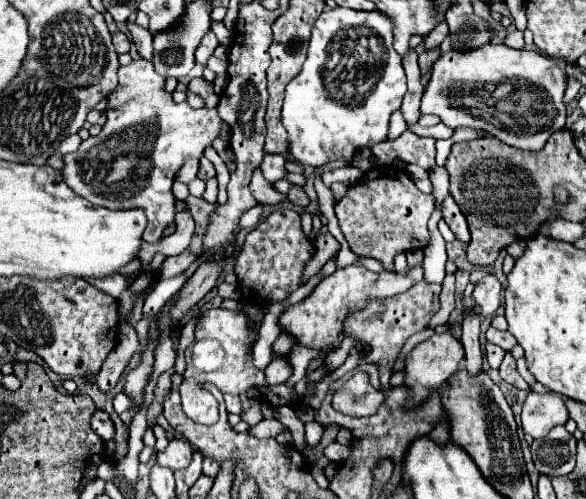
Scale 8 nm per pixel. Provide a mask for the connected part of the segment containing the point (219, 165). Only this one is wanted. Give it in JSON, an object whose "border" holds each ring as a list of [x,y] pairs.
{"border":[[[206,150],[204,154],[216,168],[216,180],[218,180],[218,204],[224,204],[226,202],[226,184],[228,184],[228,178],[230,178],[230,170],[228,166],[224,164],[224,160],[216,154],[216,150]]]}

